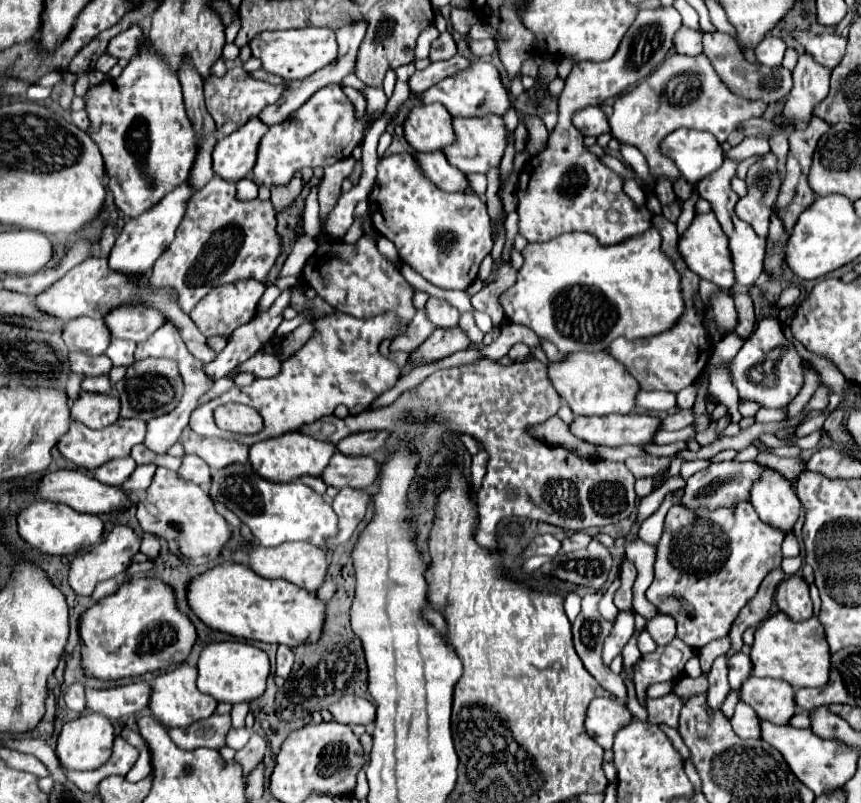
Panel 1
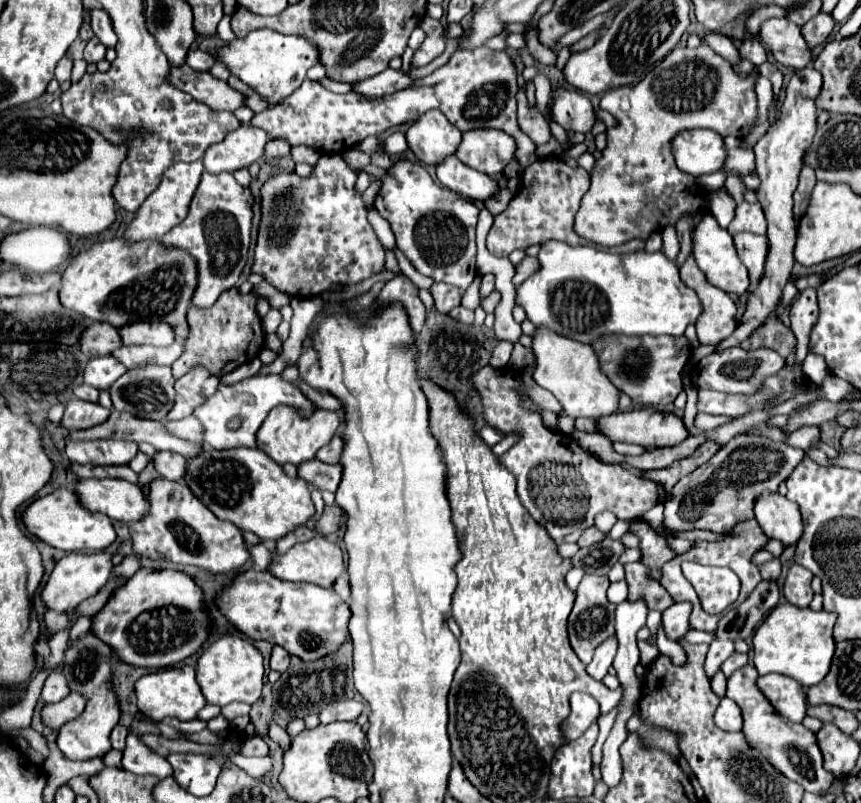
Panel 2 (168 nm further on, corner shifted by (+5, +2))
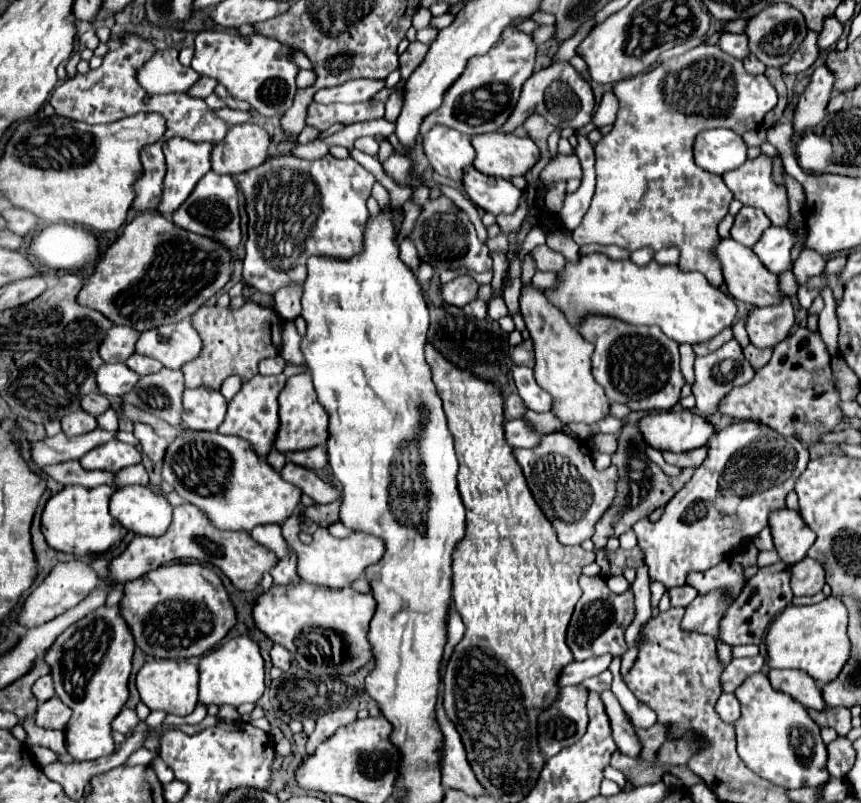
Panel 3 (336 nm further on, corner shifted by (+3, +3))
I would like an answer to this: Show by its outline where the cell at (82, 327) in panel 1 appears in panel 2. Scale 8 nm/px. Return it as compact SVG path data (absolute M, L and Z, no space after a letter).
M92 323L90 327L86 327L82 331L80 337L80 351L86 357L102 357L102 355L110 355L112 351L116 351L118 347L122 347L118 329L114 325L106 325L106 323Z

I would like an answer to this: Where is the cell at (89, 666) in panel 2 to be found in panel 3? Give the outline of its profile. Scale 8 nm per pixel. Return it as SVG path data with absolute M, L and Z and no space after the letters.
M120 604L100 606L96 612L68 626L46 652L46 662L58 698L72 710L66 726L66 750L76 762L96 760L114 752L112 720L128 700L128 678L134 654L132 632L122 618Z

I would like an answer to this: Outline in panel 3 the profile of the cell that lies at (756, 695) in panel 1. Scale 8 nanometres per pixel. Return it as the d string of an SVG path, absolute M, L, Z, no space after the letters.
M772 670L768 674L772 688L790 694L794 700L798 700L804 708L826 708L822 698L822 688L818 686L812 676L808 676L802 670Z

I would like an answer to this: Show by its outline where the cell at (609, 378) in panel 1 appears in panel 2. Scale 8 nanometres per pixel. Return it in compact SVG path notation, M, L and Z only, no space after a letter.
M540 327L532 337L534 357L536 357L536 371L534 381L548 389L562 405L568 417L590 417L600 419L604 415L612 415L618 411L620 391L610 383L610 379L602 373L598 355L594 353L592 345L582 345L562 335L554 335L548 329Z

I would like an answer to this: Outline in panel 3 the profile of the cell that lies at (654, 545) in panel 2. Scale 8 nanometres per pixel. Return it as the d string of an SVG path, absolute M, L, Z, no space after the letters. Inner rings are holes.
M734 422L714 434L708 442L706 460L666 504L664 516L654 524L644 518L632 528L638 536L638 546L646 554L650 580L658 580L666 588L684 586L690 572L708 570L730 558L738 546L750 542L768 526L770 512L786 508L786 496L794 490L794 482L806 464L808 448L802 442L780 436L760 422ZM726 488L738 496L736 514L710 514L710 504Z

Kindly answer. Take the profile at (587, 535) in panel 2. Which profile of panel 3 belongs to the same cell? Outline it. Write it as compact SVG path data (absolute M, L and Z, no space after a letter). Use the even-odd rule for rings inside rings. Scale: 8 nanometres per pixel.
M624 420L624 426L618 434L618 448L612 454L612 464L618 468L616 500L612 502L612 508L608 508L608 512L604 512L604 516L596 522L596 534L592 536L596 548L604 548L608 538L620 538L620 534L630 530L632 524L636 524L636 520L648 518L648 514L652 514L656 508L668 504L668 500L690 480L690 476L694 472L694 470L684 470L680 476L670 478L662 472L662 468L658 464L648 460L644 450L646 450L646 442L640 436L638 426ZM630 438L634 438L634 440L630 442Z

